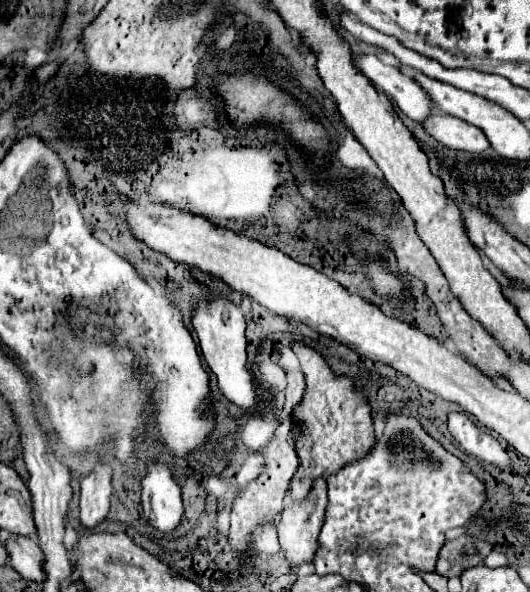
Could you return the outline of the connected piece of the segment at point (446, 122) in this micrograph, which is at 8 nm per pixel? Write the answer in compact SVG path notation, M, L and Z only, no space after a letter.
M432 114L422 122L422 128L426 134L430 134L434 140L442 142L448 148L454 150L466 150L466 152L482 152L490 148L486 144L486 136L482 136L482 130L466 124L464 120L458 120L450 114Z

